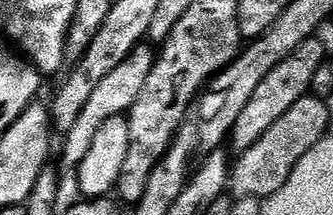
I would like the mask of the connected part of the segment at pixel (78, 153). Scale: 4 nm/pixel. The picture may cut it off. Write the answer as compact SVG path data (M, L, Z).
M139 44L126 57L117 68L112 68L112 72L108 72L108 76L104 76L104 80L100 80L100 84L96 87L96 92L92 92L92 97L88 100L88 104L84 104L80 117L77 118L76 124L72 124L72 128L68 128L68 132L64 135L66 142L62 146L62 162L61 165L66 168L77 168L84 160L84 156L88 156L88 148L92 148L92 139L96 136L96 132L100 132L100 128L108 120L112 120L112 116L126 116L132 107L136 104L136 100L140 96L140 92L144 92L144 84L148 84L148 76L154 67L155 51L146 44Z

